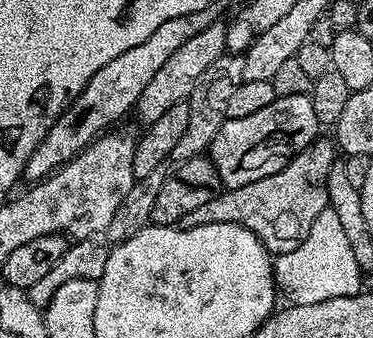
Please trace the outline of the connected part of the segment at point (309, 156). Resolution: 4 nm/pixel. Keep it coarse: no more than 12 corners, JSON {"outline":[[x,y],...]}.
{"outline":[[334,137],[281,172],[220,190],[183,229],[237,224],[293,252],[328,209]]}

